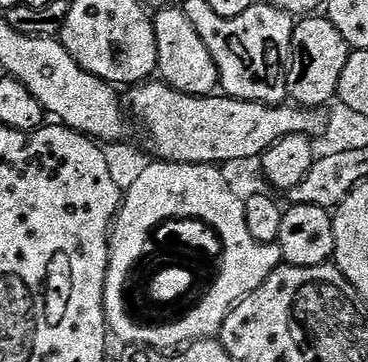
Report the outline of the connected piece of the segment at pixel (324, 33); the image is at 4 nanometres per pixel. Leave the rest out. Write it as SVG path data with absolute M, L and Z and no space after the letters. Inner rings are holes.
M301 17L293 24L293 55L289 58L287 73L288 98L296 106L310 109L321 109L337 99L339 77L347 66L347 57L351 50L347 41L343 41L343 33L331 25L327 17Z

